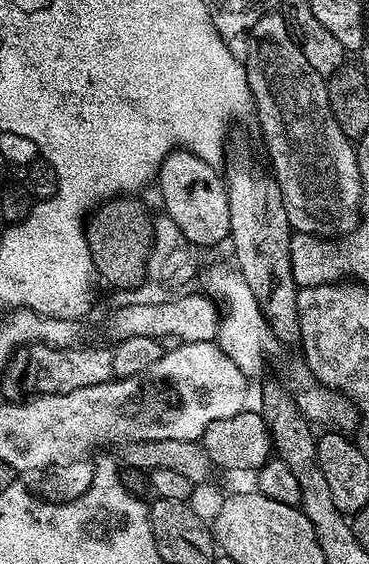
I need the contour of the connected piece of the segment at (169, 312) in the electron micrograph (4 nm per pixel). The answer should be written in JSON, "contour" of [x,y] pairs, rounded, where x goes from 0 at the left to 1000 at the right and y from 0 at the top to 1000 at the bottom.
{"contour":[[[553,521],[439,528],[431,537],[339,537],[295,566],[298,603],[344,598],[409,598],[428,605],[469,599],[496,608],[575,608],[588,594],[593,551]]]}

